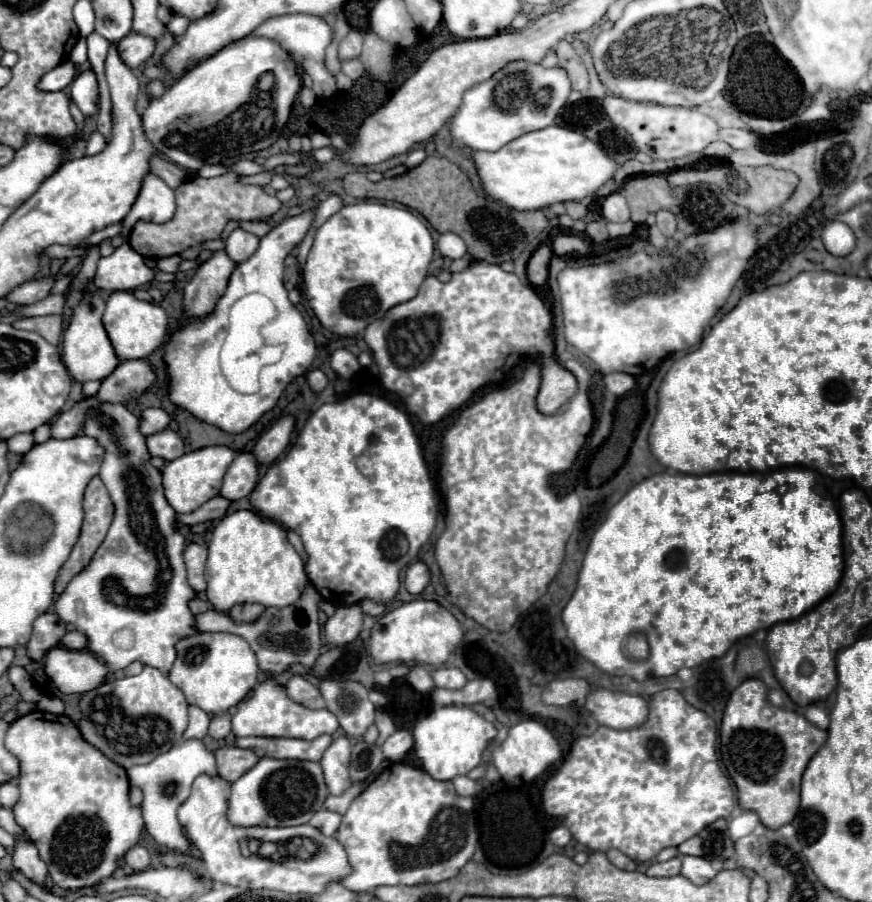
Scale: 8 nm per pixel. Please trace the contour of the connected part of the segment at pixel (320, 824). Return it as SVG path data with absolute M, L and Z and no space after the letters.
M320 810L318 814L314 814L314 818L310 818L310 826L318 828L322 834L326 836L334 836L338 826L342 822L342 816L336 814L336 812L330 812L330 810Z

